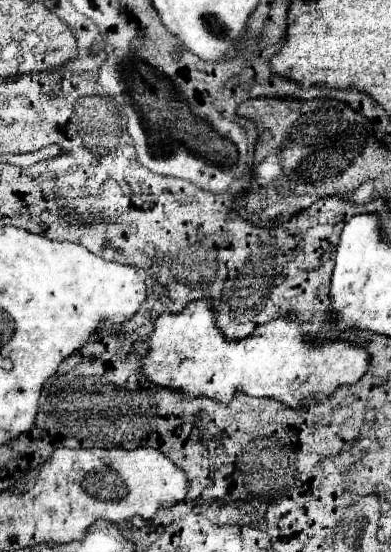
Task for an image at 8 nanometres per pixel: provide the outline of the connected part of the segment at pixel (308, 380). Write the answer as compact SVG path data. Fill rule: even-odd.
M194 301L184 313L162 313L154 323L148 353L140 359L138 371L154 387L172 389L186 397L208 397L230 403L236 393L268 397L290 409L306 409L314 401L328 399L338 387L354 385L368 369L370 355L348 341L324 341L316 347L300 335L300 321L294 315L278 317L240 341L226 339L214 323L210 301Z

